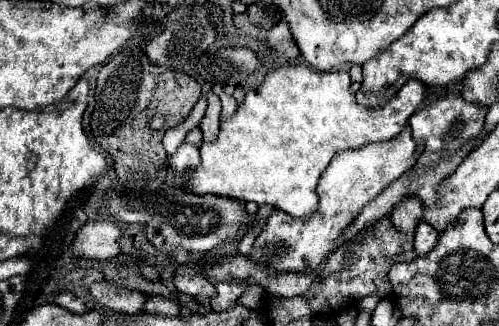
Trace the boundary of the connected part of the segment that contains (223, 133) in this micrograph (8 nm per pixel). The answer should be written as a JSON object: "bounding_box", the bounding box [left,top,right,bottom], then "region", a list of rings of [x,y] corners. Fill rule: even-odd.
{"bounding_box":[179,66,425,218],"region":[[[309,66],[271,70],[259,86],[247,90],[235,114],[221,122],[217,140],[203,142],[199,146],[199,168],[195,168],[195,174],[179,176],[179,184],[197,196],[223,194],[245,202],[255,202],[259,206],[271,204],[295,218],[303,218],[317,208],[315,188],[331,158],[347,148],[359,148],[371,142],[395,138],[409,122],[411,114],[419,108],[423,90],[425,88],[419,80],[407,80],[407,84],[383,108],[365,108],[355,102],[353,94],[347,94],[347,72],[319,72]]]}

